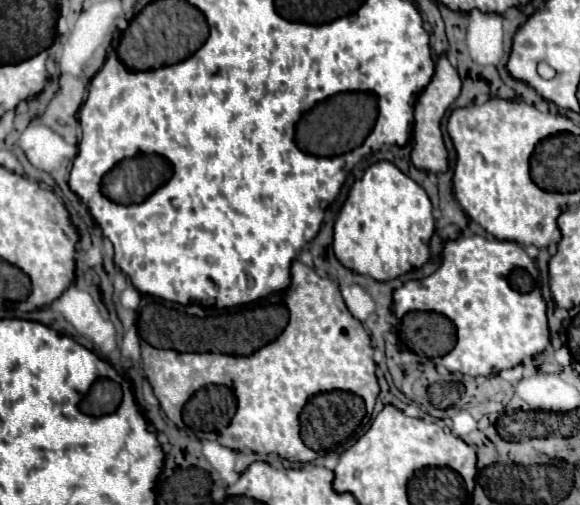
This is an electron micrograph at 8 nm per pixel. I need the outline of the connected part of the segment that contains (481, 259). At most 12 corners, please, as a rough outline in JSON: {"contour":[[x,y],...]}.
{"contour":[[446,242],[394,292],[440,312],[448,372],[496,374],[550,344],[538,268],[516,242]]}

